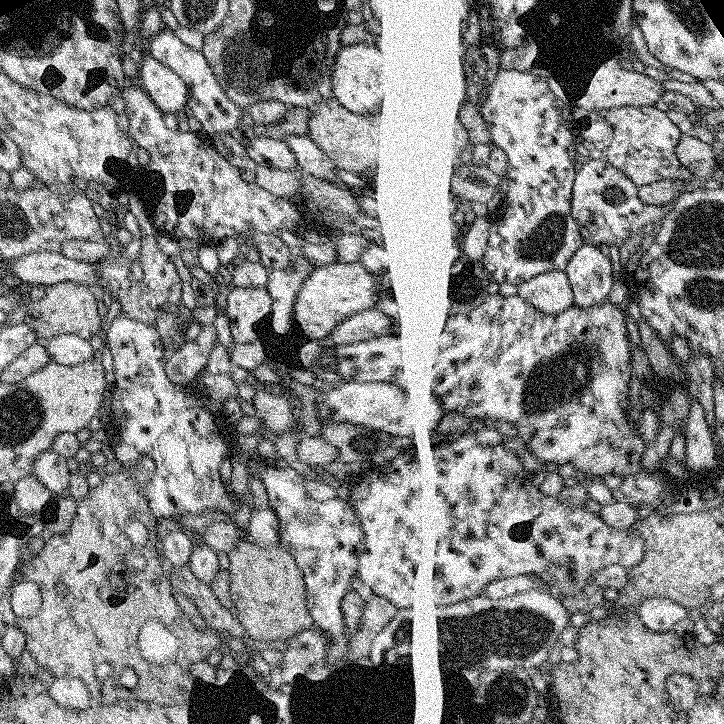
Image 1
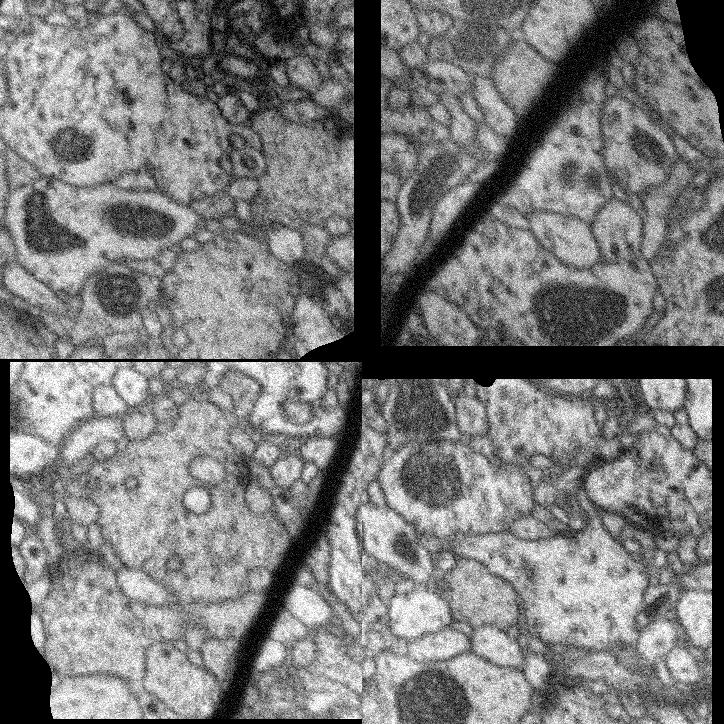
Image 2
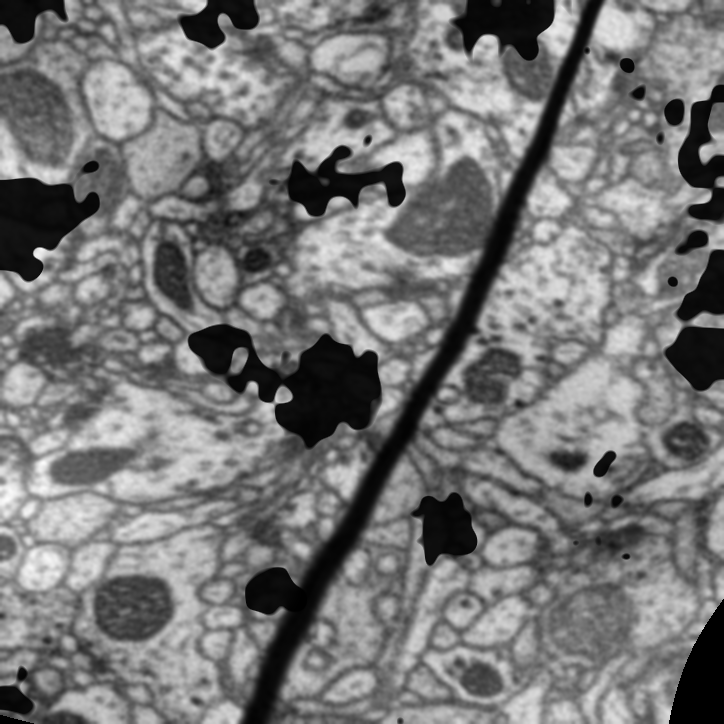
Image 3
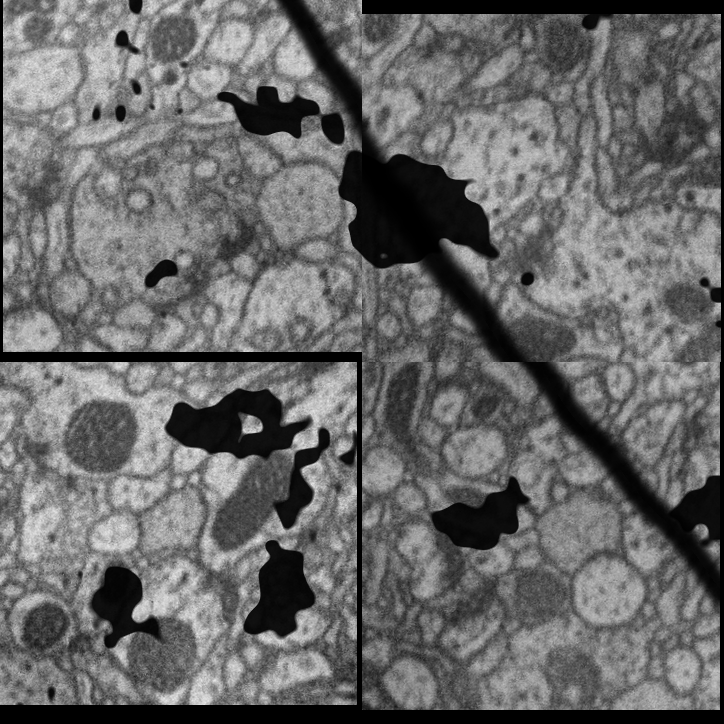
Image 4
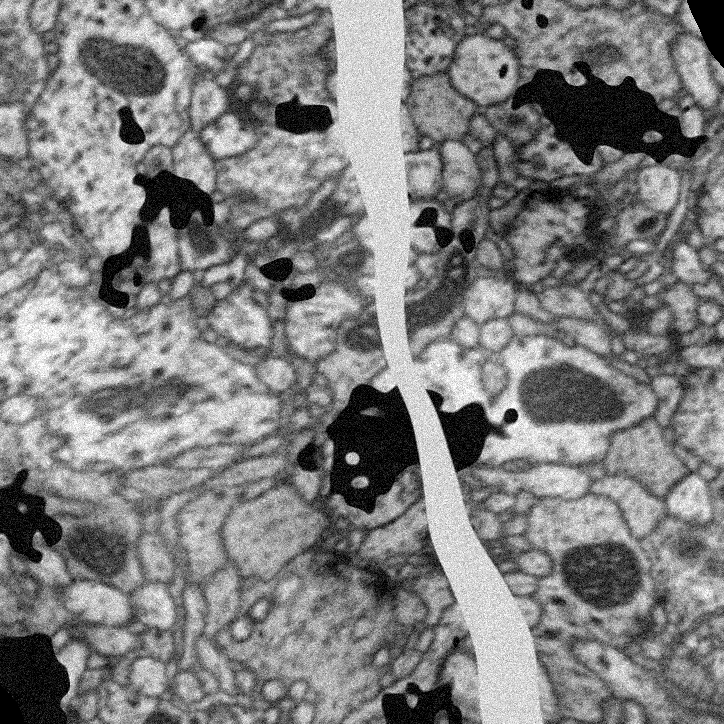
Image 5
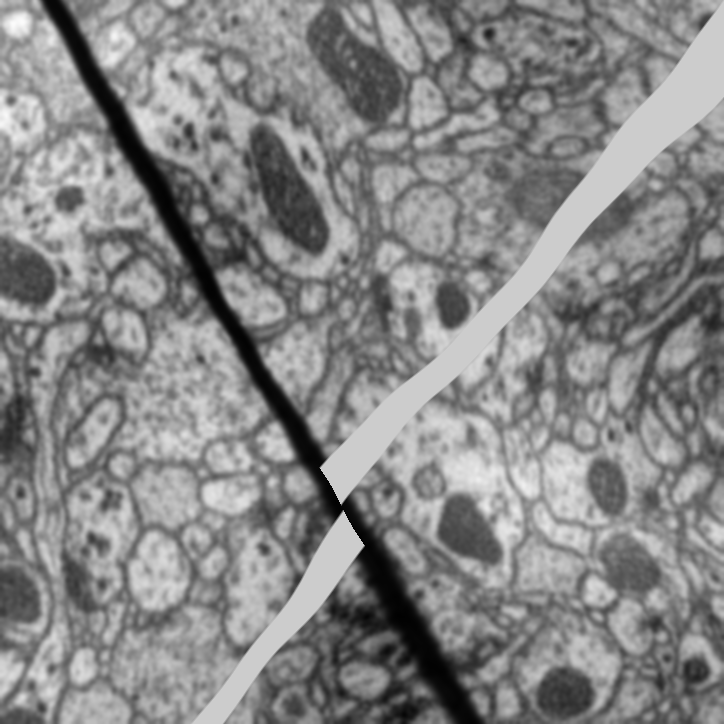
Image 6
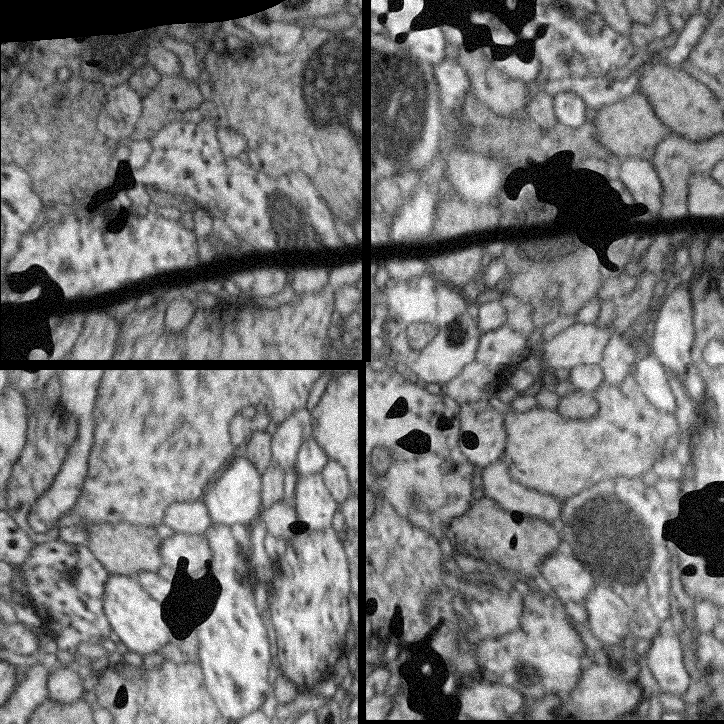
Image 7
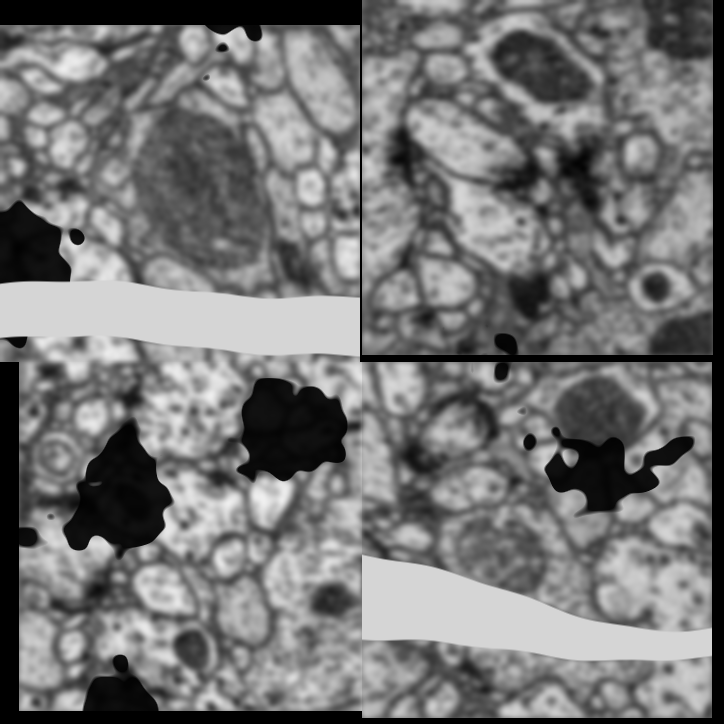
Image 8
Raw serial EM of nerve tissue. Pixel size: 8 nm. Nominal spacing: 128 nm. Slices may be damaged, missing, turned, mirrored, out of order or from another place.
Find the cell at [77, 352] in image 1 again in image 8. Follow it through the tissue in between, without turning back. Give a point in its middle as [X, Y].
[684, 524]

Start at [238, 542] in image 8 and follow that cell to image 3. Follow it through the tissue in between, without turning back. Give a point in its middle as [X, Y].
[168, 257]

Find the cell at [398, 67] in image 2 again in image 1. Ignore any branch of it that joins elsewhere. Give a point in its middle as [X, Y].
[234, 152]

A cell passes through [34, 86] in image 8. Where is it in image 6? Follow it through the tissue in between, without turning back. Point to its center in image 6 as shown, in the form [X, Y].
[658, 442]

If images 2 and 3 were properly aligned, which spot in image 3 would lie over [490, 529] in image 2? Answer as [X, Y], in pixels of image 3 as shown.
[13, 477]

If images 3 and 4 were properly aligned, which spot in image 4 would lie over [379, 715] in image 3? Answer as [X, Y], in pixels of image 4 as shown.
[82, 129]

